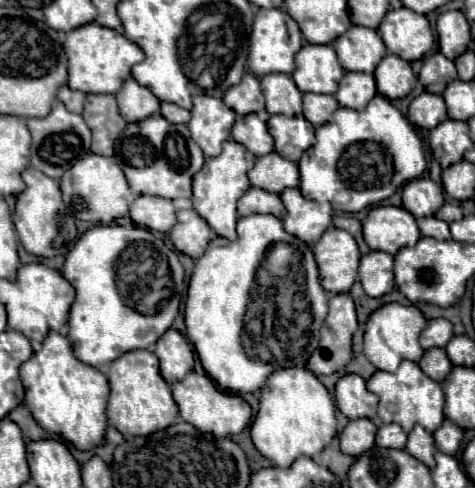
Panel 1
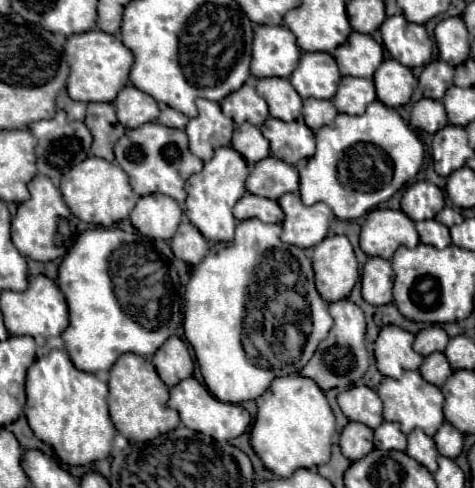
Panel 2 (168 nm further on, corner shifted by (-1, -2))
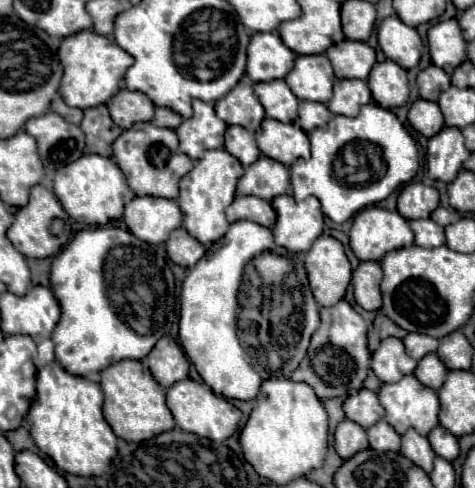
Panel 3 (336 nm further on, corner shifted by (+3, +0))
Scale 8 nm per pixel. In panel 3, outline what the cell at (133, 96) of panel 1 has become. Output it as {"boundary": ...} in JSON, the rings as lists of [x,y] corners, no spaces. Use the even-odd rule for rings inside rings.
{"boundary":[[[127,88],[119,90],[107,102],[107,106],[109,106],[113,122],[117,122],[117,126],[121,126],[123,130],[127,130],[129,126],[133,126],[137,122],[151,122],[153,112],[155,112],[153,102],[145,94],[131,92]]]}

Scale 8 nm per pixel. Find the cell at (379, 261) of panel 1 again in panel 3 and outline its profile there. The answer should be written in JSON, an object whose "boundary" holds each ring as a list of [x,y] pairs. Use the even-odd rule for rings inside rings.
{"boundary":[[[361,262],[353,272],[353,294],[355,302],[363,310],[379,310],[381,308],[381,266],[379,262]]]}

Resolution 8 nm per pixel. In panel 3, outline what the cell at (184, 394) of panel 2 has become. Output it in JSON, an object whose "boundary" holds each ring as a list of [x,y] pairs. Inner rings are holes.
{"boundary":[[[185,378],[167,390],[167,406],[173,412],[173,418],[181,430],[193,432],[213,442],[223,442],[229,436],[233,436],[241,420],[241,412],[233,404],[229,404],[221,396],[215,396],[213,390],[209,390],[209,386],[193,382],[191,378]]]}

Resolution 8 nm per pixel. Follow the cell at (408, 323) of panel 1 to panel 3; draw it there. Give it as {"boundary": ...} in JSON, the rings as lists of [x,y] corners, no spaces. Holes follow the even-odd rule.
{"boundary":[[[385,338],[373,352],[371,370],[381,382],[397,382],[405,374],[413,374],[417,362],[405,354],[405,346],[399,338]]]}

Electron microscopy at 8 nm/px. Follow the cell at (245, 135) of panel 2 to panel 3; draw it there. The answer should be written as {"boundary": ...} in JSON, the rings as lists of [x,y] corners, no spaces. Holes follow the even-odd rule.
{"boundary":[[[229,126],[225,132],[225,150],[233,154],[243,166],[253,164],[261,152],[257,150],[257,142],[253,132],[241,128],[241,126]]]}

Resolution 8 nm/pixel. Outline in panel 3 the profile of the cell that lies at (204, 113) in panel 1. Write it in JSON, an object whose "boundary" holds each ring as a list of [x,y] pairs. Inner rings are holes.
{"boundary":[[[193,102],[195,114],[189,120],[183,120],[175,130],[179,136],[179,150],[191,160],[199,160],[201,154],[209,148],[223,148],[223,134],[227,124],[217,118],[213,104]]]}

